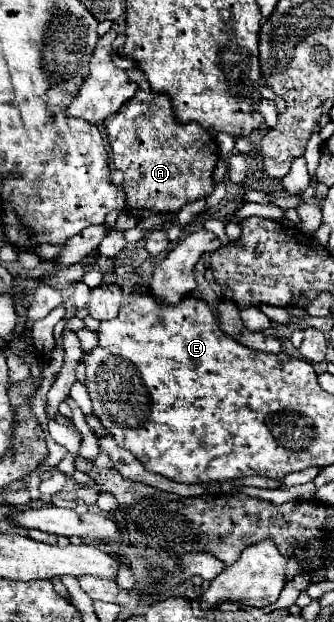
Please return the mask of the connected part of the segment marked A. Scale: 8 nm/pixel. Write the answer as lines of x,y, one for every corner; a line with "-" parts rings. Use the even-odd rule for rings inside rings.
150,90
150,100
138,100
136,96
124,102
124,106
104,120
104,130
112,144
114,166
124,172
122,188
126,190
128,208
130,210
150,210
154,214
160,212
178,212
184,204
194,202
202,196
210,196
214,190
212,172
218,162
218,144
216,140
196,122
180,122
172,110
172,100
164,92

